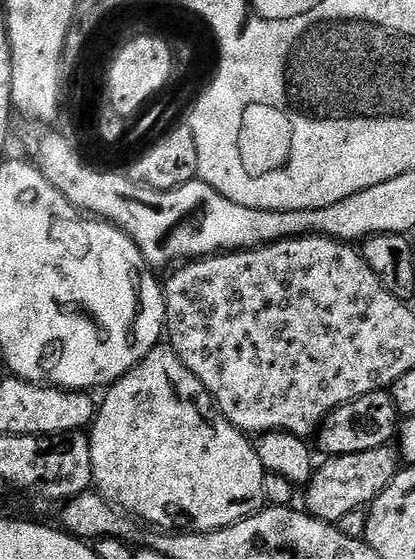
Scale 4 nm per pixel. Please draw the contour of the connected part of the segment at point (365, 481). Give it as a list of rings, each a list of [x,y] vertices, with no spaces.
[[[381,446],[359,454],[345,454],[339,458],[327,457],[326,463],[319,470],[317,467],[311,473],[309,482],[305,483],[305,509],[313,517],[320,518],[327,524],[341,523],[340,520],[345,514],[358,509],[361,511],[373,502],[377,494],[384,492],[386,485],[394,478],[396,465],[394,466],[394,458],[388,451],[386,446]]]

